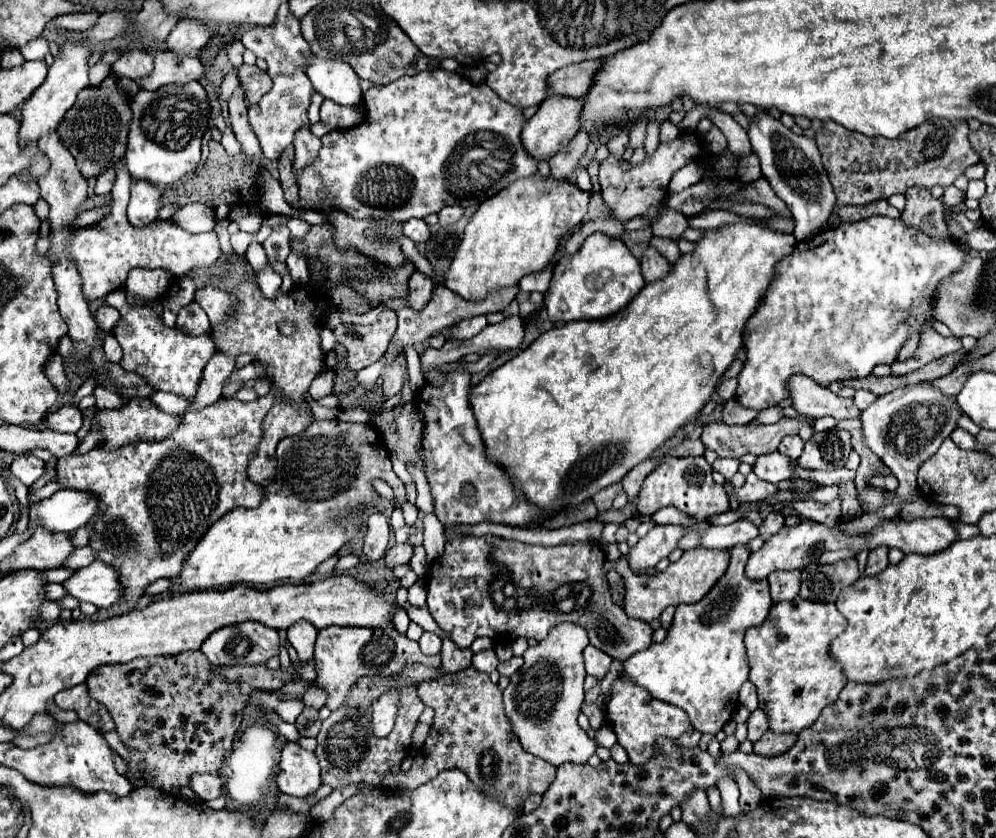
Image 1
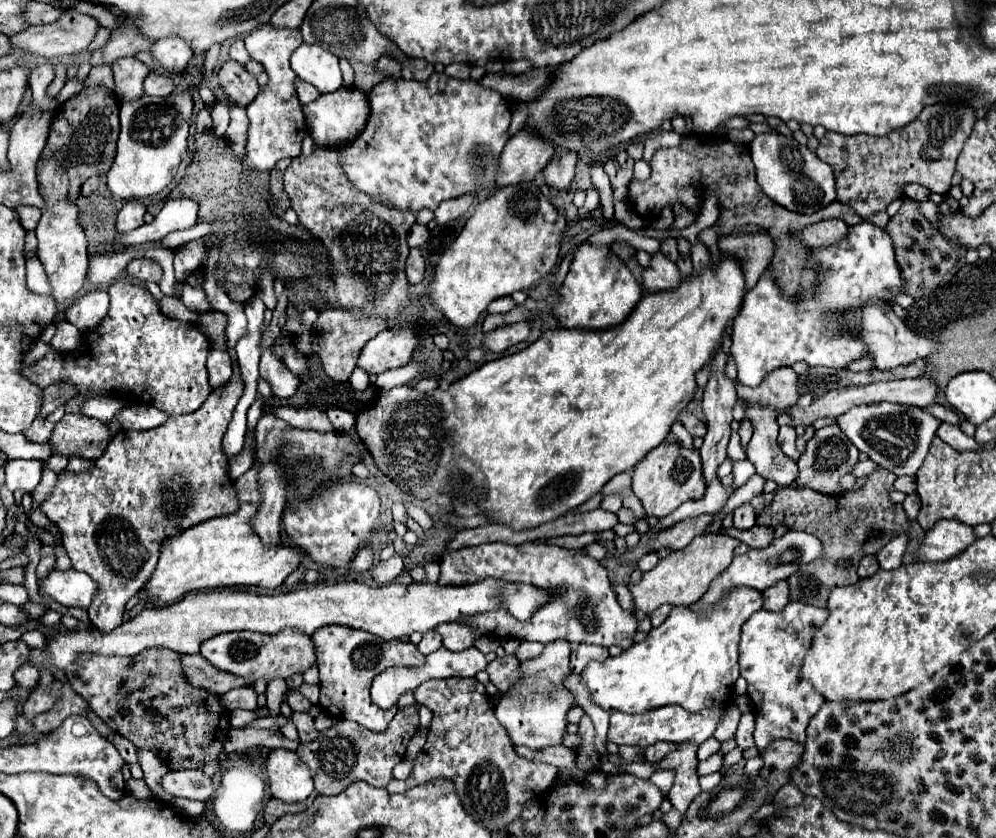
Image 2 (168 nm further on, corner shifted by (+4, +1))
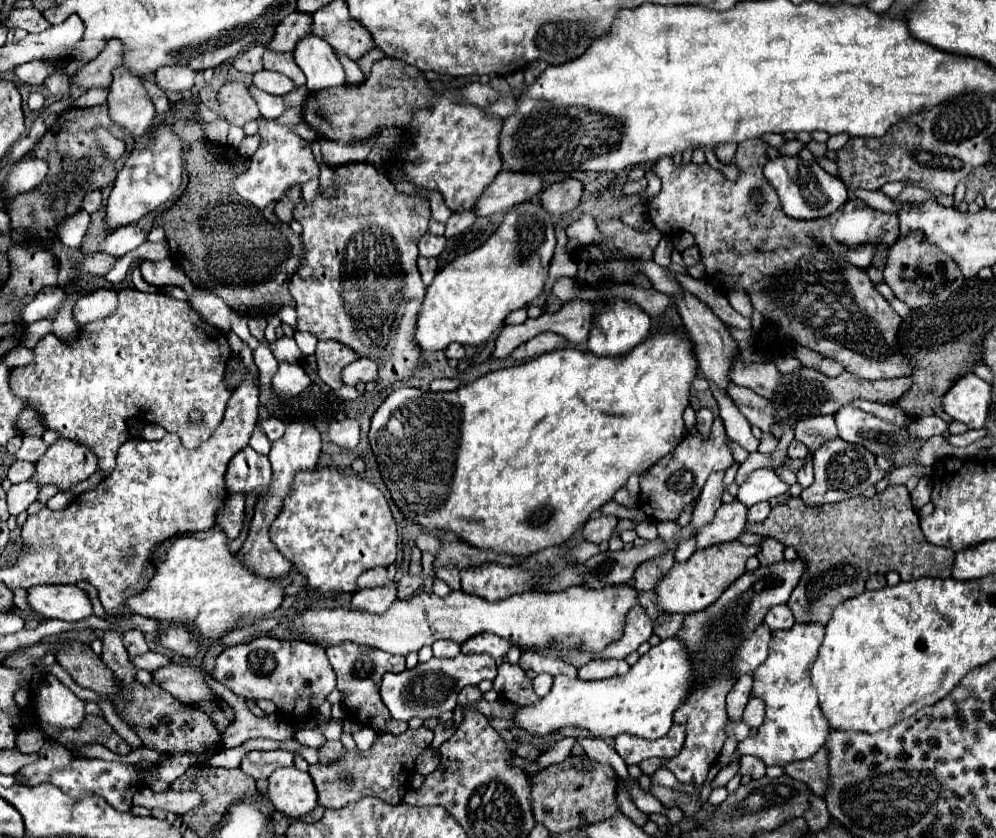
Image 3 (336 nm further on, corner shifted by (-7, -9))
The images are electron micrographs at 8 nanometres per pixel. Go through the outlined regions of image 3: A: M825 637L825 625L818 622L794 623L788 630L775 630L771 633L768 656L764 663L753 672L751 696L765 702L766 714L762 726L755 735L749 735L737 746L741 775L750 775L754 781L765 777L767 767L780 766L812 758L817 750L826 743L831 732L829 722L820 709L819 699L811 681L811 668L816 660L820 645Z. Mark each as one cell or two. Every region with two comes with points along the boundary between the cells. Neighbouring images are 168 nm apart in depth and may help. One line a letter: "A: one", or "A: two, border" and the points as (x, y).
A: two, border (741, 757), (745, 754), (755, 755), (767, 766)

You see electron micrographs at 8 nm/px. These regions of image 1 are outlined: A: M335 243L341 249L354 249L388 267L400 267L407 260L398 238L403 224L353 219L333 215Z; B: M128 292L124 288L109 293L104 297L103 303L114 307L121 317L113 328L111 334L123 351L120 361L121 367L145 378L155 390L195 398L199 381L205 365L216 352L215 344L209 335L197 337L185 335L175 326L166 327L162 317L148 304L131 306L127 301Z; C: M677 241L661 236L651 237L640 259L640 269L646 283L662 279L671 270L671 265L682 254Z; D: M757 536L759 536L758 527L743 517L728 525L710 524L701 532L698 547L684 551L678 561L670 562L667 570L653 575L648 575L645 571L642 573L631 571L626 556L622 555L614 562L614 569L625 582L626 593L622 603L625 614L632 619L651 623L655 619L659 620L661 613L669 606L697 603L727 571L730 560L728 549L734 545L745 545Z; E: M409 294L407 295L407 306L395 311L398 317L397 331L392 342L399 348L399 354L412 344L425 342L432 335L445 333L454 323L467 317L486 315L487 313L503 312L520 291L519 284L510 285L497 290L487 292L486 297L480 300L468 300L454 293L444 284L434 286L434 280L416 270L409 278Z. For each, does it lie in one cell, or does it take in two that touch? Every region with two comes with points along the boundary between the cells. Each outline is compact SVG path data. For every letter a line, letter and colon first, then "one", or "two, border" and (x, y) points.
A: one
B: one
C: two, border (648, 245), (650, 244), (670, 265)
D: two, border (699, 546), (713, 549), (727, 550)
E: two, border (434, 286), (430, 298), (423, 308), (414, 309), (409, 306), (406, 307)

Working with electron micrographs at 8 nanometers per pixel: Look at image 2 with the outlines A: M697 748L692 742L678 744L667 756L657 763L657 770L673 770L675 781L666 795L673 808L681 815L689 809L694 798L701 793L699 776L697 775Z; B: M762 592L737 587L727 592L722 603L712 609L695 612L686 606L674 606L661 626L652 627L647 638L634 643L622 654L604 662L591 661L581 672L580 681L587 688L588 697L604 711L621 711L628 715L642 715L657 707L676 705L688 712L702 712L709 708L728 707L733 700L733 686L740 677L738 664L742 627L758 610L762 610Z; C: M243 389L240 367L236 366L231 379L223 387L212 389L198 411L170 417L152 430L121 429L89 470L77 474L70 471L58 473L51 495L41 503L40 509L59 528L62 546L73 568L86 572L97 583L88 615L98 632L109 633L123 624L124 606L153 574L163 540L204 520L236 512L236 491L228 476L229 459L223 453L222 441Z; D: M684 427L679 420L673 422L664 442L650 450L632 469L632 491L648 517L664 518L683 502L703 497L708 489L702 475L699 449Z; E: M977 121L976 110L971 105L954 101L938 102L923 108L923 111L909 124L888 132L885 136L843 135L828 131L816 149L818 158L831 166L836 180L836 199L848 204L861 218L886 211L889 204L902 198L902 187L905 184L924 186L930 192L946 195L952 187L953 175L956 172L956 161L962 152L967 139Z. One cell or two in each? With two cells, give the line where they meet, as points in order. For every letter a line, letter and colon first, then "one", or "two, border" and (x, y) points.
A: one
B: one
C: one
D: two, border (670, 433), (686, 447), (695, 448)
E: one

